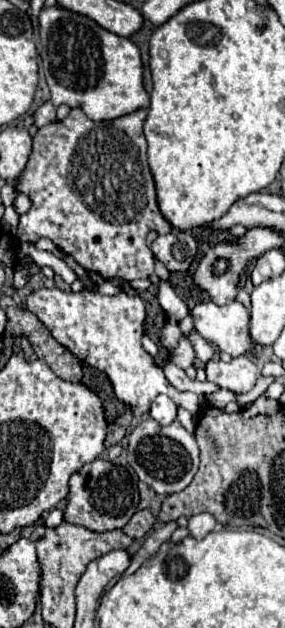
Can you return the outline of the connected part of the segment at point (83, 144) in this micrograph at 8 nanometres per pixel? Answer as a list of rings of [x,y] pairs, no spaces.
[[[72,108],[64,120],[40,128],[34,136],[28,166],[20,174],[18,190],[30,196],[32,206],[20,216],[18,238],[36,242],[46,236],[86,272],[96,272],[104,280],[118,278],[130,282],[152,276],[154,256],[150,256],[146,236],[150,230],[172,232],[172,228],[158,210],[156,188],[146,162],[146,138],[142,134],[146,112],[148,108],[140,108],[112,122],[94,122],[80,108]]]

